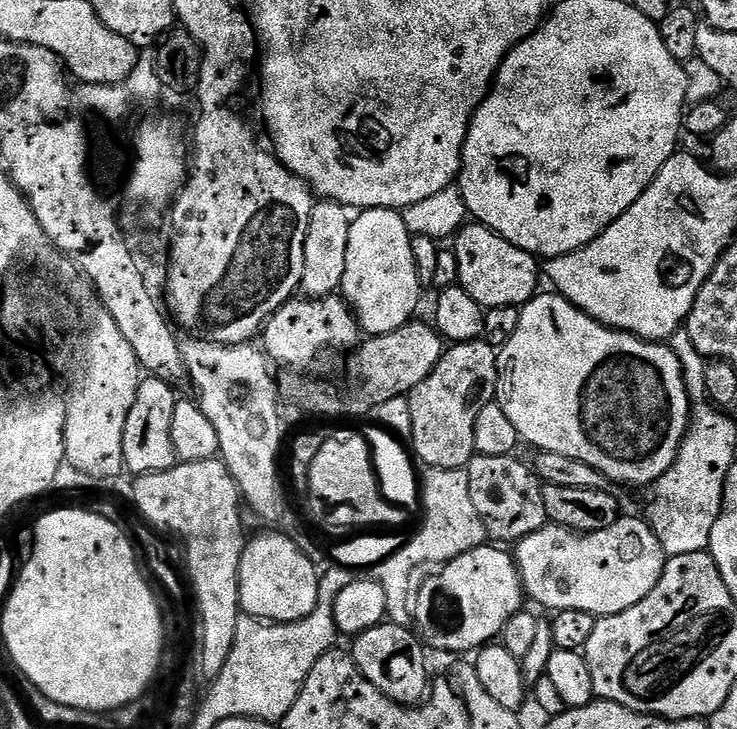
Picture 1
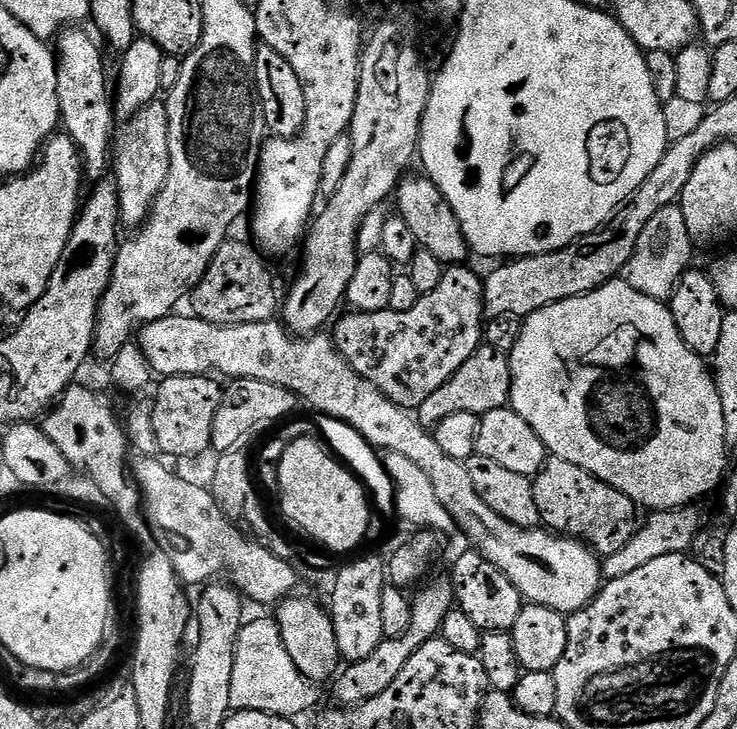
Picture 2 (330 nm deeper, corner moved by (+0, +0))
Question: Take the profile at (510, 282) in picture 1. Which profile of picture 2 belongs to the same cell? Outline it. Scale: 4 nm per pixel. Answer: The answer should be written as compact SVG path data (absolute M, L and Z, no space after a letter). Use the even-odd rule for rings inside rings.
M423 175L411 176L401 180L394 193L394 201L400 207L398 216L410 226L417 245L423 251L434 254L434 258L438 258L445 266L463 265L467 261L464 259L470 256L470 249L450 202L446 202L442 190L435 182Z

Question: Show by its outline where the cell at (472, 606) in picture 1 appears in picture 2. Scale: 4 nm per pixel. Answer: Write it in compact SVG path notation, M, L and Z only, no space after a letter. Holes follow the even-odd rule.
M451 579L436 580L428 584L417 596L411 597L412 613L410 614L410 626L402 635L395 638L384 638L380 645L366 658L349 663L335 677L331 685L332 692L336 695L335 703L340 706L351 706L361 704L386 690L394 678L406 666L406 662L418 651L428 640L435 640L441 635L446 614L453 611L456 604L456 589L452 587Z

